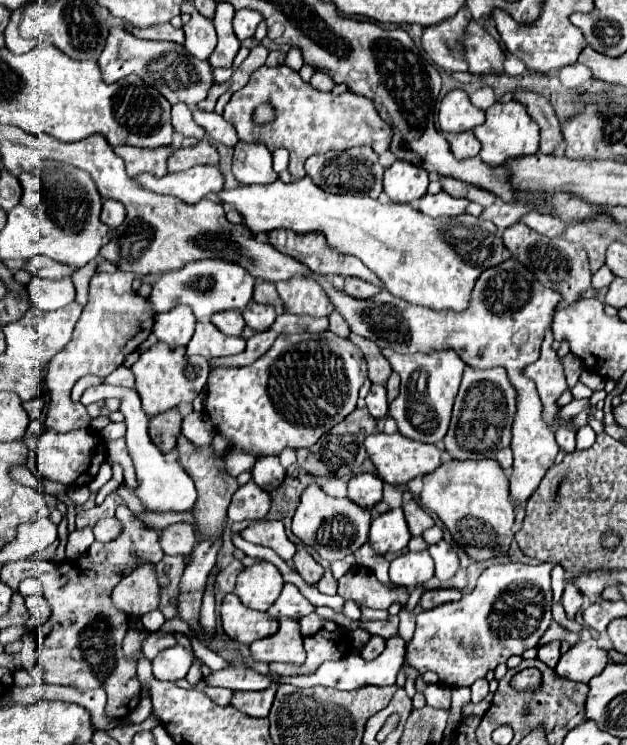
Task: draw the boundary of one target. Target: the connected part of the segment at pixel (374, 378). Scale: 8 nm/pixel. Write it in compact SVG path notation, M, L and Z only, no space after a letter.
M351 334L349 340L355 342L361 348L361 352L365 354L365 360L367 360L367 366L369 366L369 380L373 384L387 384L393 370L391 370L391 364L381 354L381 350L377 348L377 344L373 344L373 342L357 336L357 334Z

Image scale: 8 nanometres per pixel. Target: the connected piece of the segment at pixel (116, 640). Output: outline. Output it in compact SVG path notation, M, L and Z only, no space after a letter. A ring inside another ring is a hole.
M121 504L115 516L123 528L121 534L109 542L93 542L91 548L77 560L63 564L49 564L35 558L3 564L1 580L15 590L19 580L35 576L45 592L45 600L51 606L49 620L39 628L39 634L49 634L41 642L41 666L45 670L45 682L75 686L79 690L103 688L107 692L105 714L111 718L125 718L139 704L141 684L137 682L135 662L125 660L121 652L121 640L127 632L127 614L119 612L111 604L111 590L121 578L125 578L139 560L157 564L163 558L159 546L159 534L133 520L133 512ZM75 652L79 658L75 658ZM139 692L139 698L137 698Z

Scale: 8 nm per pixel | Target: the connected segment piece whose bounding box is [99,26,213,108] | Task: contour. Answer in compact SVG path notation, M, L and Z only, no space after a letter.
M115 26L109 32L105 50L99 56L99 66L103 72L103 80L107 84L113 84L129 74L141 76L149 86L157 88L171 104L185 102L189 108L197 106L201 100L207 98L207 90L213 84L213 72L209 62L201 62L199 58L193 58L181 44L173 42L153 42L153 40L141 40L133 36L123 26Z

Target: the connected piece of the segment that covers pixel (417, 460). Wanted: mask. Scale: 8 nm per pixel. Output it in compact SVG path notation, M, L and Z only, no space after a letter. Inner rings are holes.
M375 432L369 438L365 438L365 448L367 448L371 462L377 468L377 474L383 478L383 482L397 484L397 486L407 484L415 476L425 476L441 464L441 450L435 444L415 442L415 440L401 436L399 432L395 432L395 434Z

